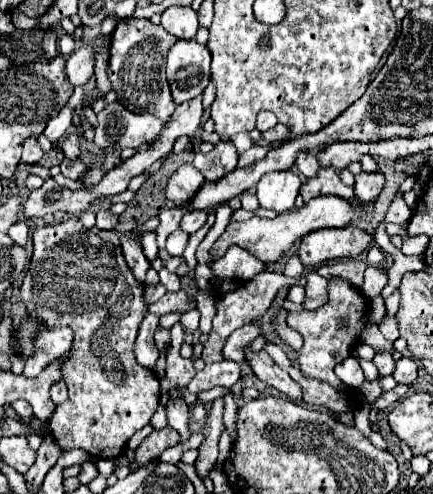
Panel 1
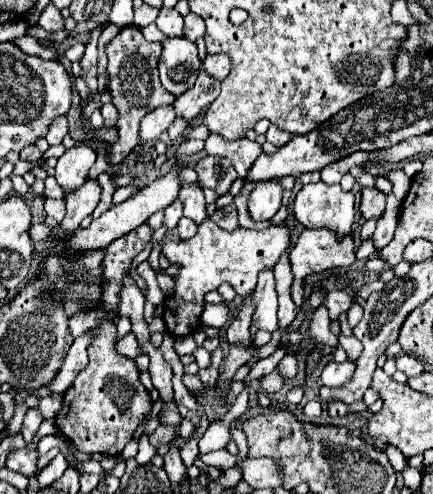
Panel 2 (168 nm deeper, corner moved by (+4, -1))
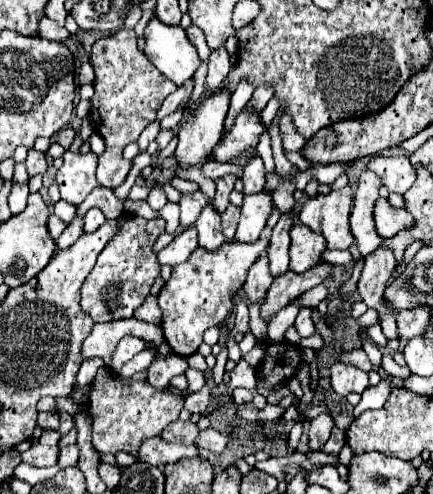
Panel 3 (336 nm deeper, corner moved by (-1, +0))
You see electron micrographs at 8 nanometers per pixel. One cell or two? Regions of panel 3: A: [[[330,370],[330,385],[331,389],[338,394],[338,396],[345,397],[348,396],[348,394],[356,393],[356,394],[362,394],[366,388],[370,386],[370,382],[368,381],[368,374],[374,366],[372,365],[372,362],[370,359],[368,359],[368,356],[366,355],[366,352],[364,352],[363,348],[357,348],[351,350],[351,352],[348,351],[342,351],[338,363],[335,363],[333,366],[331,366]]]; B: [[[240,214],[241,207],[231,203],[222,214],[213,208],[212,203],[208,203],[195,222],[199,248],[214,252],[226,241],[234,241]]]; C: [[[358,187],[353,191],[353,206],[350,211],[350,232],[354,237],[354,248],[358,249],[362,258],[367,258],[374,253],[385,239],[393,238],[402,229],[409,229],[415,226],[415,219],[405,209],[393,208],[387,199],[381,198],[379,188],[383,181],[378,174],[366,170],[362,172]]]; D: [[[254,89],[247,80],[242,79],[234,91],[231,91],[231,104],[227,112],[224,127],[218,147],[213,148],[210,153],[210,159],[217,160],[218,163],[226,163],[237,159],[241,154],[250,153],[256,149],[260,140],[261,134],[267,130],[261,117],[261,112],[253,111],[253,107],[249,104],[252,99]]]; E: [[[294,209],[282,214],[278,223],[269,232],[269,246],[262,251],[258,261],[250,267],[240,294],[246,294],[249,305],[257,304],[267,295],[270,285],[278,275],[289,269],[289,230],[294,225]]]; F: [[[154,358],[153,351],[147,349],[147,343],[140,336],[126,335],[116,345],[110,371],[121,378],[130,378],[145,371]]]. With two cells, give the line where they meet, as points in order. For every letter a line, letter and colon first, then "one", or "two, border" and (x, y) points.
A: two, border (339, 361), (352, 362), (366, 373)
B: two, border (221, 214), (220, 228), (227, 240)
C: two, border (380, 198), (374, 204), (372, 217), (376, 232), (383, 240)
D: two, border (248, 103), (236, 115), (226, 128)
E: two, border (267, 251), (266, 258), (269, 271), (275, 277)
F: two, border (146, 349), (142, 349), (129, 359), (121, 367), (119, 373)

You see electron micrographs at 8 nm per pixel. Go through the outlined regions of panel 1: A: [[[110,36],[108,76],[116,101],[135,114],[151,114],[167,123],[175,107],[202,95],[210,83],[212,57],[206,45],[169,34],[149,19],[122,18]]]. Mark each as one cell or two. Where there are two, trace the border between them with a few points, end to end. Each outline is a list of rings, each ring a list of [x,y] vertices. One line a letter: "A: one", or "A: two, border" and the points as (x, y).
A: two, border (177, 39), (168, 50), (164, 65), (164, 74), (170, 94), (177, 104)

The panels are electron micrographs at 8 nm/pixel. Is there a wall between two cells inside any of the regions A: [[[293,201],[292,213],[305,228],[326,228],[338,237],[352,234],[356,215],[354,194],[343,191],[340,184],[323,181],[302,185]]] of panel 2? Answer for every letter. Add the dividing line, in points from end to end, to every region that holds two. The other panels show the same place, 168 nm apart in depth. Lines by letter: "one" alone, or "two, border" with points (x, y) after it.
A: one

